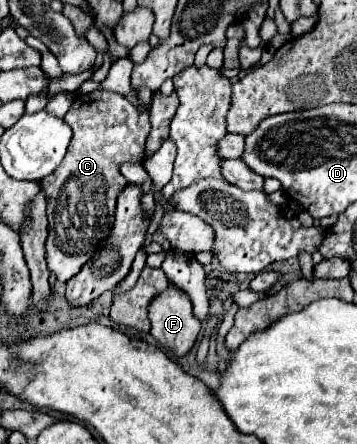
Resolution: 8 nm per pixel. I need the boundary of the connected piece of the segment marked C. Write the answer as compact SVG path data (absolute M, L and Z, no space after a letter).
M139 88L139 102L145 104L145 110L137 108L123 94L95 90L81 94L65 114L65 122L73 130L69 150L61 166L57 166L49 178L41 180L45 194L49 194L49 236L45 242L45 258L59 284L73 278L111 234L115 202L119 192L127 186L119 166L125 162L141 162L145 156L143 146L145 138L149 136L151 104L149 88Z

